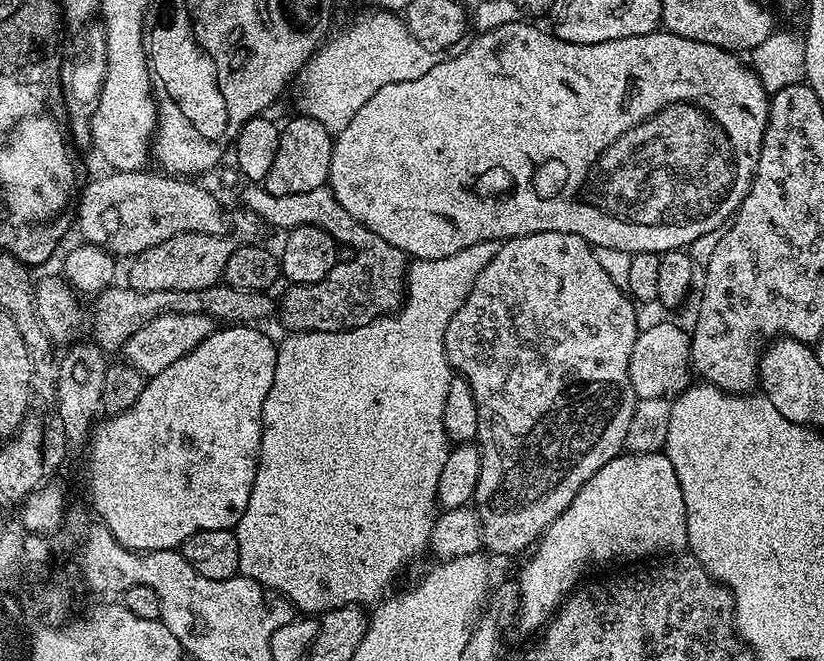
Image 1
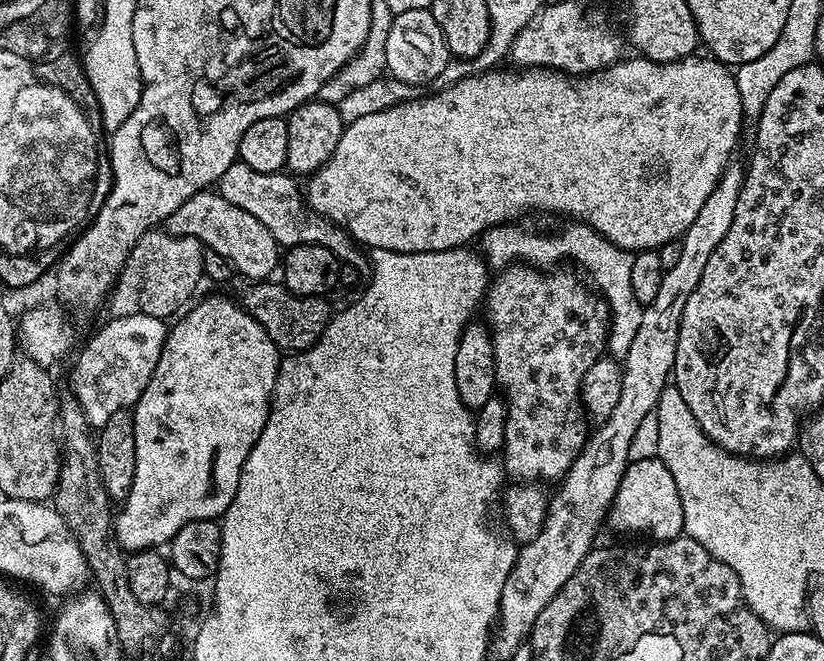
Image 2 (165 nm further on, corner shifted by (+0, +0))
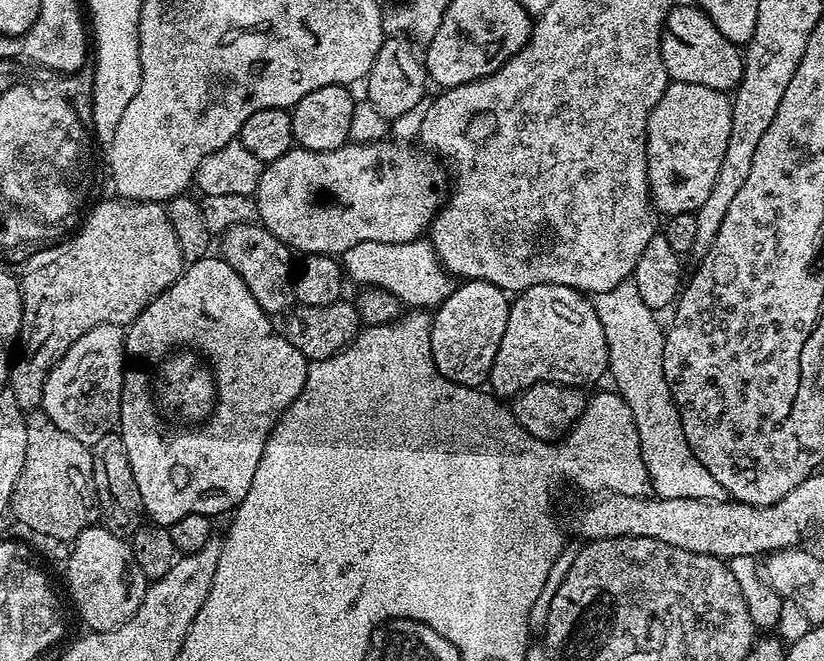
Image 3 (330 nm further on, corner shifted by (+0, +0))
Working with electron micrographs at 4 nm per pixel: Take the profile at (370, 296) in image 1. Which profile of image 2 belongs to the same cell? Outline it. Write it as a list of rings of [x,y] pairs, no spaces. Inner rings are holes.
[[[237,162],[230,166],[230,170],[226,170],[226,174],[222,174],[222,178],[218,181],[218,191],[222,198],[226,198],[226,202],[234,202],[234,206],[238,206],[238,210],[246,210],[246,214],[254,214],[254,218],[258,218],[262,226],[279,234],[278,240],[281,245],[326,246],[341,261],[349,260],[356,268],[362,267],[363,264],[365,267],[365,253],[364,256],[360,253],[363,251],[352,239],[352,235],[345,228],[338,227],[333,220],[312,211],[306,203],[305,193],[301,189],[300,192],[296,189],[295,182],[297,183],[287,171],[262,174],[258,170],[250,170],[250,166]]]

